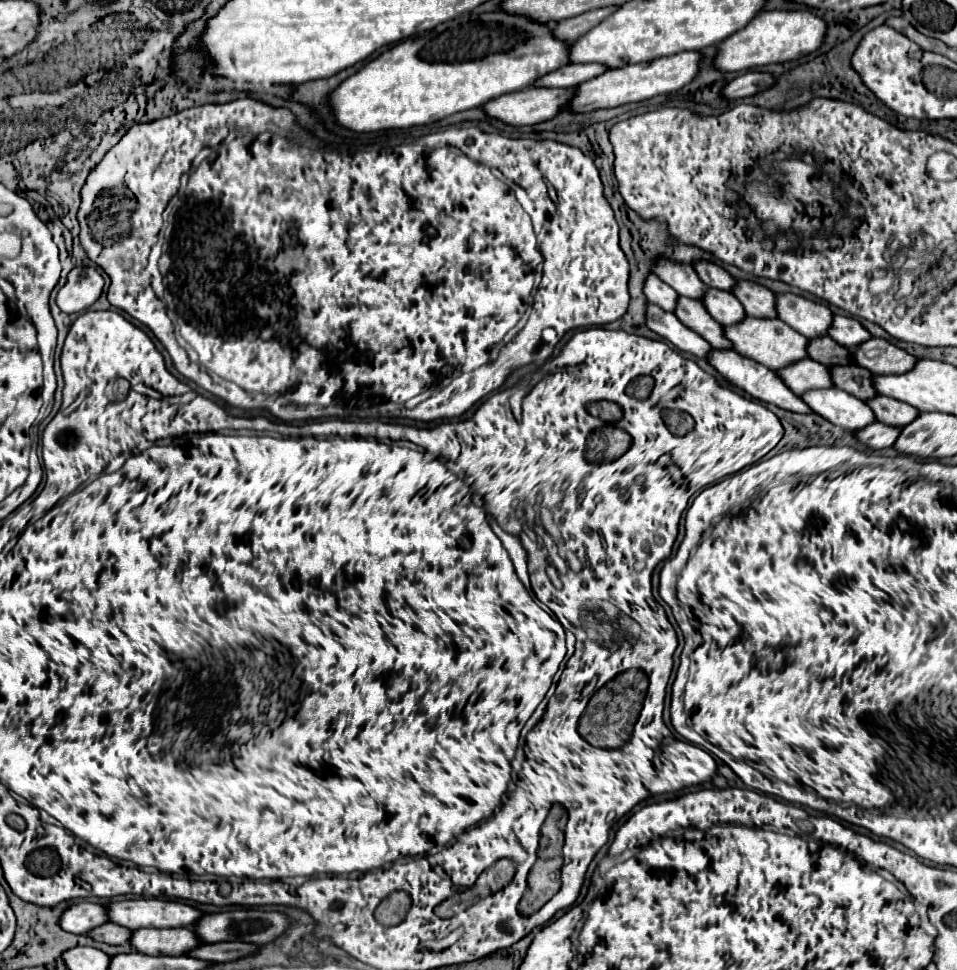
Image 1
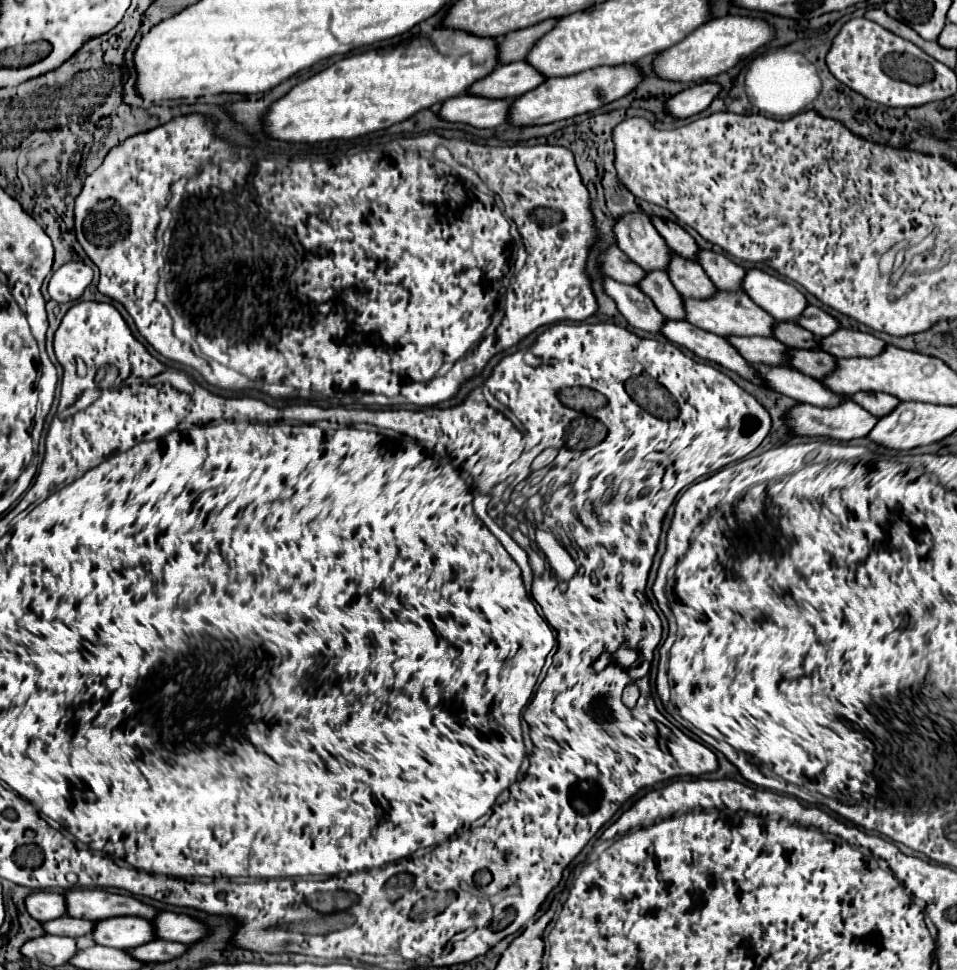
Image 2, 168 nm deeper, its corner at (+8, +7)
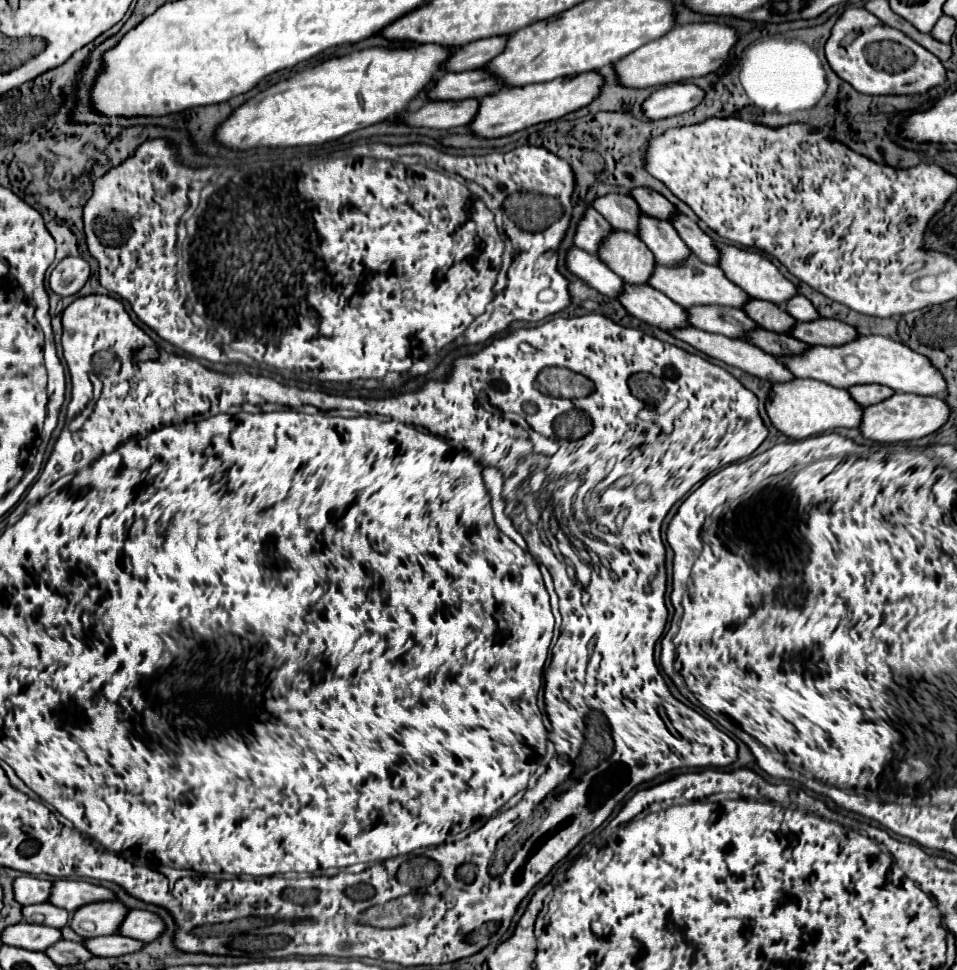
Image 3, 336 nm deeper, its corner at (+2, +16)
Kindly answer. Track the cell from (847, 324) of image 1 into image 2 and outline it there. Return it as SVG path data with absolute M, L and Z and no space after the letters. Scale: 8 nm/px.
M814 305L806 307L806 311L802 313L802 319L798 319L798 323L802 327L806 327L808 331L812 331L814 337L818 337L818 339L832 335L840 327L840 323L830 313L826 313L820 307L814 307Z

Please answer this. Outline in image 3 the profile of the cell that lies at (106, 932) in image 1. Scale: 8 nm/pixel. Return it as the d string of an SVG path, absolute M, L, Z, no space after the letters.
M42 902L42 904L32 904L32 906L22 906L22 916L24 916L24 922L30 922L30 924L62 928L68 924L72 914L64 912L62 908L52 906L48 902Z

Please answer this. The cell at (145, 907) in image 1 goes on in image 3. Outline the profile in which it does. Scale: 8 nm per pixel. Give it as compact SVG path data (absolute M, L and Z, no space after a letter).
M54 880L52 888L50 888L48 902L58 906L58 908L64 908L68 912L74 912L82 904L110 900L110 898L114 898L114 894L108 888L94 886L90 882L82 882L82 880Z

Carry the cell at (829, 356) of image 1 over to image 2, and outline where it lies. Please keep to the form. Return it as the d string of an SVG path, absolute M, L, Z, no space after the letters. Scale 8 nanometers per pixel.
M778 323L778 329L774 331L774 337L778 337L784 345L790 345L790 349L818 349L816 337L798 323Z

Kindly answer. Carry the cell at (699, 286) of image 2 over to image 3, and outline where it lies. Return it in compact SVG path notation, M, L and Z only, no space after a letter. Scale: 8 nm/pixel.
M640 214L638 220L638 238L654 254L656 264L674 266L690 254L688 246L676 236L676 230L668 220L658 220L646 214Z

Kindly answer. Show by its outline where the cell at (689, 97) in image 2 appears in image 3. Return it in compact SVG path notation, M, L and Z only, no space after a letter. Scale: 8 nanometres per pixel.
M670 84L654 90L642 102L642 112L648 120L662 120L696 108L702 98L704 90L694 84Z

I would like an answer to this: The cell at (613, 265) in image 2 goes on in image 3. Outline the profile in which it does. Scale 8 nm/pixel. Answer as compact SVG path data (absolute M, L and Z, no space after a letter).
M588 206L582 220L576 226L574 244L586 252L598 254L600 240L604 240L604 236L608 236L610 230L612 226L604 220L604 216L600 216L592 206Z

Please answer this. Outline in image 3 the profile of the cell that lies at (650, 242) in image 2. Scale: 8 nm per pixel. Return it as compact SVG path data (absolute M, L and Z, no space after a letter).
M606 194L596 198L592 202L592 208L596 208L614 228L636 234L636 220L640 216L640 208L636 208L636 202L630 196Z

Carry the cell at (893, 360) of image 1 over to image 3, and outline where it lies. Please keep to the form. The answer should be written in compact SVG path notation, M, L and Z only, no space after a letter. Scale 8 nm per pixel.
M818 318L812 322L796 322L794 328L790 330L790 336L808 344L808 346L840 346L858 336L856 328L850 324L844 324L840 320L826 320Z

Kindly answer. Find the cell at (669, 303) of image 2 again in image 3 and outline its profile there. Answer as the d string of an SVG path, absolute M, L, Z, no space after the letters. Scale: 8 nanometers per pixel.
M616 228L600 242L598 258L628 284L646 284L654 268L652 252L634 234Z

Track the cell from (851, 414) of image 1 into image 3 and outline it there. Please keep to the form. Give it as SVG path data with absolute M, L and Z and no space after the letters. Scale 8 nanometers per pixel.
M688 326L688 328L674 328L674 330L668 330L676 340L682 340L690 346L694 346L696 350L708 354L710 358L716 358L728 366L734 366L734 368L740 368L752 376L758 376L762 380L770 380L770 382L788 382L792 380L794 376L778 362L776 356L772 354L766 354L766 352L760 352L760 348L744 342L744 340L738 340L738 338L728 338L728 336L722 336L722 334L710 334L710 332L704 332L704 330L698 330L694 326Z

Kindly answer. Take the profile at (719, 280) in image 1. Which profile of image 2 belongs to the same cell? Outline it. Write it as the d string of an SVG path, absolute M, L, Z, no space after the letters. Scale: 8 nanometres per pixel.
M652 217L652 221L654 221L654 227L658 229L658 233L662 233L662 237L666 239L666 243L670 245L670 249L676 255L692 259L692 261L698 259L700 247L680 225L676 225L672 221L662 221L662 219L656 219L656 217Z

